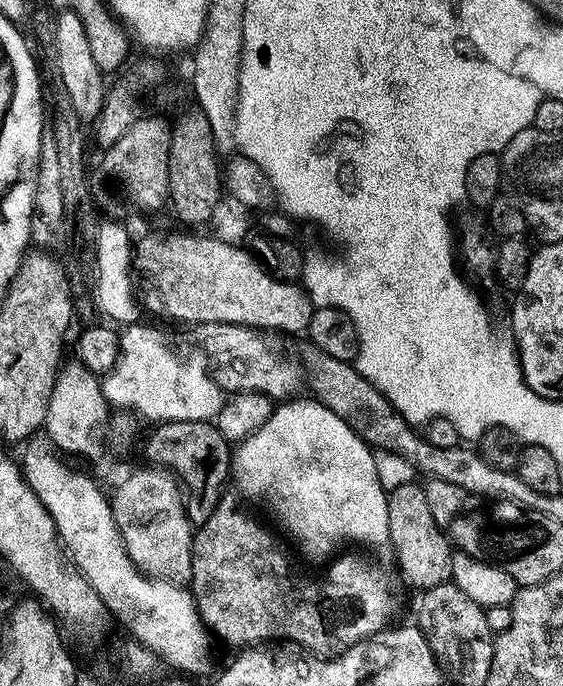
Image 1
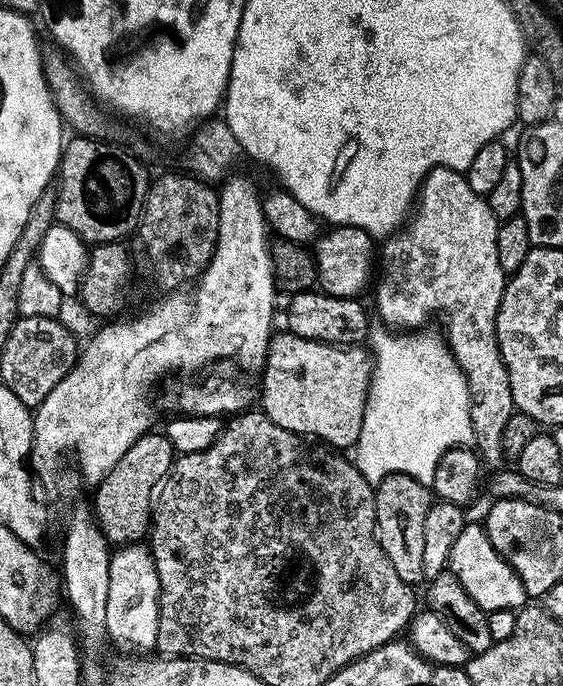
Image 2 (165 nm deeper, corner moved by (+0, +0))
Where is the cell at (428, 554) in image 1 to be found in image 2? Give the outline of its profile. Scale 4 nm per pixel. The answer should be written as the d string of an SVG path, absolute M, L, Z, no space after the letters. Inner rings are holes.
M391 472L376 490L376 536L380 539L386 558L402 582L413 586L423 585L426 577L422 566L422 550L426 531L426 514L430 514L434 503L429 485L418 482L401 472Z

